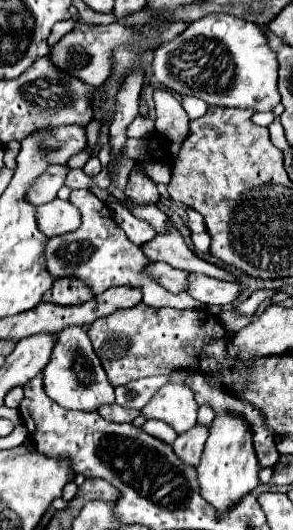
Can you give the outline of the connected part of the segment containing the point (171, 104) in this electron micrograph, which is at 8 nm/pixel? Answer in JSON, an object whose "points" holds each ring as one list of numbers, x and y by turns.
{"points":[[155,90,155,128,161,136,173,142,183,142,189,136,189,116,183,110,181,102,169,90]]}

